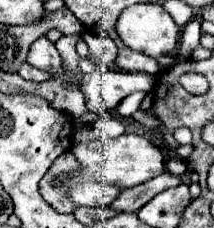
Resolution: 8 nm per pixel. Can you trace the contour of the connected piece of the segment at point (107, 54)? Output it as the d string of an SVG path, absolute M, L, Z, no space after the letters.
M89 31L83 35L83 39L87 41L87 45L91 49L91 57L95 61L99 61L99 63L115 61L117 47L115 47L115 43L111 39L107 39L103 35L97 35L97 33L89 33Z

